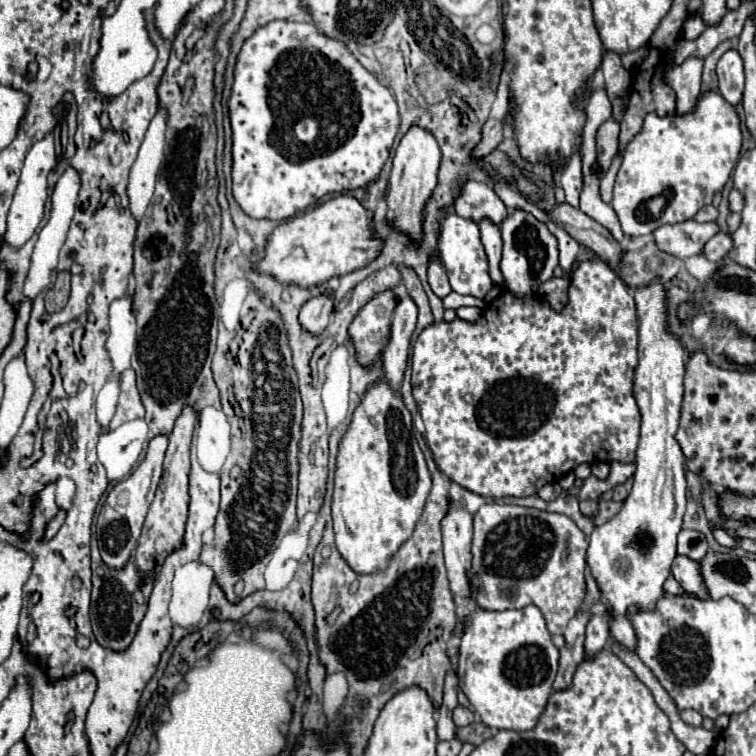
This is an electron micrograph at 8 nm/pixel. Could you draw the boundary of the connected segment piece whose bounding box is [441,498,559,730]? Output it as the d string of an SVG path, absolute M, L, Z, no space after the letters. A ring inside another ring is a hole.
M449 498L447 514L441 520L443 552L449 576L449 586L457 606L457 616L465 622L465 634L459 646L459 686L473 704L481 722L499 730L531 730L551 692L559 666L559 650L551 642L545 618L537 606L521 610L489 612L481 610L471 600L471 580L467 570L471 566L471 534L473 516L463 502Z

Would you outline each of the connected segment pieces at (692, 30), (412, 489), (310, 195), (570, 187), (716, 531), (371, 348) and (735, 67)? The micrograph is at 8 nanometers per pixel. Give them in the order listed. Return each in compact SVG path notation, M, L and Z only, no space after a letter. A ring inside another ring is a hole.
M701 8L697 10L694 14L690 15L690 26L688 26L688 31L684 31L684 36L686 40L694 40L698 38L701 33L705 30L706 26L701 18Z
M377 382L367 390L357 406L353 420L339 444L335 490L333 490L333 528L335 546L355 574L377 574L385 570L397 550L413 534L413 528L423 512L431 490L431 474L423 460L423 452L413 436L411 414L399 392L393 392L387 382Z
M273 20L243 42L227 104L233 132L233 198L247 216L269 220L287 220L333 192L367 188L377 180L389 158L401 122L397 102L389 88L385 88L375 74L365 70L345 44L319 34L309 22L291 20ZM267 56L305 64L267 68Z
M581 152L571 154L573 158L569 160L567 168L563 170L559 184L565 190L565 200L571 206L579 206L579 194L581 194L581 186L583 186L583 172L581 172Z
M716 526L713 528L713 536L719 544L725 547L733 548L737 544L737 540L735 538Z
M385 290L375 294L351 320L349 338L355 346L355 360L363 368L381 360L381 352L391 338L391 318L395 306L395 290Z
M727 50L717 62L717 78L719 78L719 92L727 102L737 106L743 98L743 58L737 50Z

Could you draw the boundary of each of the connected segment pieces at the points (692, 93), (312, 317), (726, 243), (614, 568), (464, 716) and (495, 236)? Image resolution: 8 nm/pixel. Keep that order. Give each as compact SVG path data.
M689 56L683 64L673 66L665 72L667 86L677 94L677 112L687 114L693 110L697 96L701 92L701 70L703 60L697 56Z
M321 294L311 298L299 312L299 324L303 326L305 332L309 332L311 336L319 336L333 314L333 300L329 294Z
M719 232L719 234L715 234L715 238L711 238L707 242L707 246L703 246L703 256L707 260L711 260L711 262L721 262L727 256L729 248L731 248L729 234L727 232Z
M653 280L649 286L639 288L639 290L635 292L635 302L637 302L637 314L639 314L639 364L637 364L635 374L633 374L633 394L635 394L635 400L637 400L639 412L641 412L641 440L639 440L639 448L637 448L637 452L635 452L635 466L637 466L637 470L635 470L635 474L633 474L633 490L631 490L631 494L627 496L627 500L625 500L621 512L619 512L613 520L609 520L609 522L605 522L605 524L601 524L601 526L595 526L593 534L589 536L589 548L587 548L587 566L589 566L589 572L591 572L591 576L595 578L595 582L597 582L597 586L599 586L599 594L601 594L601 600L603 600L605 608L613 612L613 614L609 616L609 640L613 640L613 642L625 646L625 648L631 650L631 652L635 652L635 648L637 648L637 636L635 636L635 628L631 626L631 620L629 620L629 608L633 606L635 612L655 610L655 602L665 596L663 582L669 578L669 574L671 574L671 562L673 562L673 558L677 556L677 550L675 550L675 548L677 548L677 534L681 532L681 520L683 520L683 514L685 514L685 486L687 486L687 484L685 484L685 456L683 456L681 446L679 446L679 442L677 442L677 438L675 438L675 434L677 434L677 430L679 430L681 400L683 400L683 374L685 374L685 360L683 360L683 356L687 356L687 354L685 354L683 346L677 342L677 338L669 336L667 330L665 330L665 326L667 326L667 314L665 314L665 290L663 290L663 284L657 282L657 280Z
M457 706L455 710L453 710L453 722L461 728L461 726L469 726L471 722L473 722L473 712L469 710L469 708L465 708L465 706Z
M483 218L483 222L479 222L479 230L481 230L481 242L485 246L485 252L489 256L489 274L491 280L501 286L503 284L503 276L499 270L499 262L501 262L501 234L499 234L499 226L495 226L493 222L487 222L487 218Z

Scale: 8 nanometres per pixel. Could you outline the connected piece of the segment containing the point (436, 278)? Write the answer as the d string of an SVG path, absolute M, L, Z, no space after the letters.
M437 256L429 264L429 286L439 298L445 298L451 292L451 286L447 282L447 274L441 268L441 262L437 260Z

